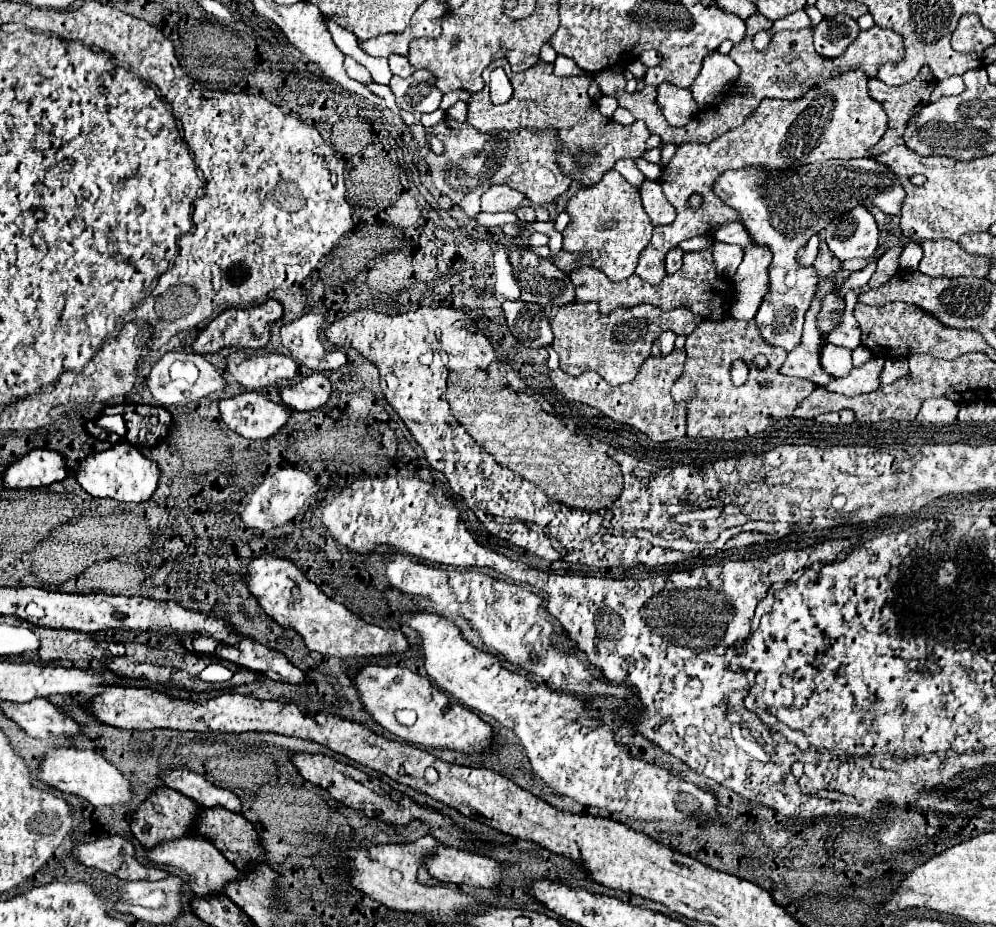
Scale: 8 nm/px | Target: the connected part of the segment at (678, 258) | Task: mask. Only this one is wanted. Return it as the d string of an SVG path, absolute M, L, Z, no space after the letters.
M680 247L672 249L666 257L666 269L668 273L676 273L682 267L682 259L684 259L684 251Z

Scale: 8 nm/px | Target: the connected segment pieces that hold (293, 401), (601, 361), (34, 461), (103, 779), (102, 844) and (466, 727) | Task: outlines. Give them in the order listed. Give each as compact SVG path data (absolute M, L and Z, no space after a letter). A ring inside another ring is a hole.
M312 373L304 377L298 385L280 389L282 403L294 411L312 411L328 403L332 393L332 383L322 373Z
M570 303L560 307L552 319L554 343L552 347L560 355L560 369L570 375L580 375L584 371L600 373L610 385L628 383L636 377L638 367L650 355L654 339L664 331L672 329L676 335L690 335L702 317L692 313L688 307L678 307L674 311L662 311L658 307L632 307L618 309L604 317L598 313L596 303Z
M34 449L12 463L4 475L4 487L28 489L64 481L70 475L66 459L60 451Z
M52 749L40 765L40 779L60 791L74 793L90 801L94 807L102 805L126 805L132 799L132 785L124 773L108 763L96 751L80 751L80 749Z
M112 835L94 843L82 843L74 855L88 867L96 867L126 881L156 881L170 875L164 869L142 865L136 859L134 845L122 835Z
M370 665L370 667L364 667L360 675L356 677L356 687L360 691L360 701L364 709L384 729L402 737L408 743L416 743L420 747L432 747L432 749L448 749L464 757L474 757L474 755L480 755L492 749L492 743L494 743L492 727L486 721L482 721L474 711L462 707L456 701L450 701L440 689L436 689L422 675L416 675L402 667ZM400 709L416 711L418 715L416 723L410 727L398 723L396 711Z

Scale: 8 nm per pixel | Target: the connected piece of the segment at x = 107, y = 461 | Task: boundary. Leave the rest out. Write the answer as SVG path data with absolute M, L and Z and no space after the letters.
M122 441L116 443L114 447L102 451L102 453L94 453L88 457L88 461L84 461L76 471L76 479L78 483L94 497L108 497L108 499L116 499L116 501L124 501L124 503L144 503L148 501L160 481L160 467L156 461L146 459L136 447L132 447L130 443Z

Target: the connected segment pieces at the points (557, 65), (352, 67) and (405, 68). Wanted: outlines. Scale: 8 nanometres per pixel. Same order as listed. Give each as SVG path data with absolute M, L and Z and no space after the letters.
M558 57L554 61L554 73L560 75L560 77L566 77L566 75L576 75L576 73L582 73L580 67L570 59L570 57Z
M344 55L344 69L346 69L348 77L352 77L352 79L356 79L356 81L364 83L364 85L368 85L368 83L372 81L370 73L366 71L366 67L364 67L364 65L360 65L360 63L356 63L350 55Z
M390 55L388 61L390 61L390 71L392 71L394 75L408 77L408 75L414 71L414 67L410 65L410 61L408 61L406 57L402 57L402 55Z

